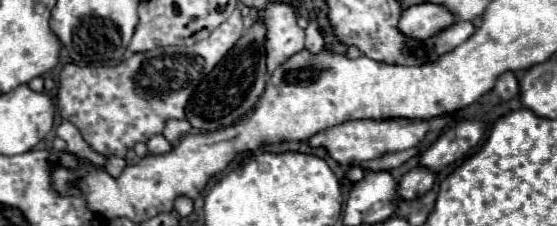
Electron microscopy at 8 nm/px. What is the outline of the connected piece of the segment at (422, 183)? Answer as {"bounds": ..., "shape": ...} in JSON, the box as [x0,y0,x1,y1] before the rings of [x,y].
{"bounds":[398,166,436,202],"shape":[[[416,166],[402,176],[398,194],[402,196],[402,200],[410,202],[414,198],[424,196],[434,186],[434,182],[436,182],[436,172],[424,168],[424,166]]]}

